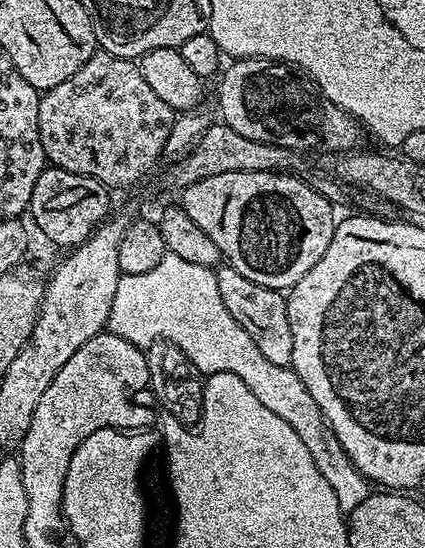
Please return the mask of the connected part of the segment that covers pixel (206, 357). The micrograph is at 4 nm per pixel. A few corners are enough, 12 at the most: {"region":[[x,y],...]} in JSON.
{"region":[[211,267],[122,274],[108,330],[240,376],[304,440],[343,515],[371,483],[293,368],[232,320]]}

